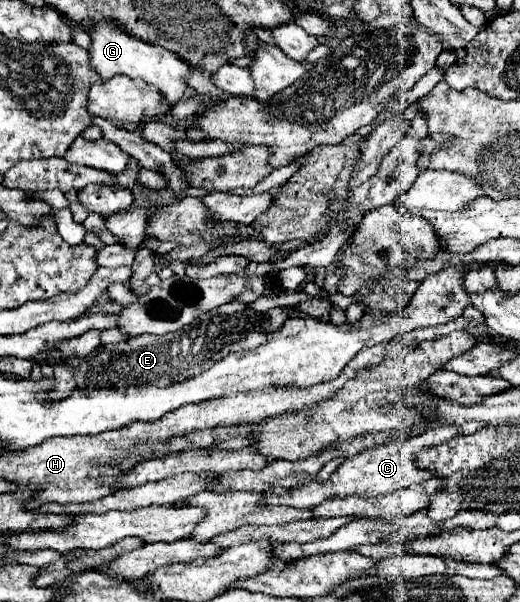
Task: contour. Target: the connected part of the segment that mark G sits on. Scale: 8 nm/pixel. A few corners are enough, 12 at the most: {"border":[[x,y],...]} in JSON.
{"border":[[90,29],[90,67],[102,81],[128,75],[176,105],[188,65],[126,33]]}

